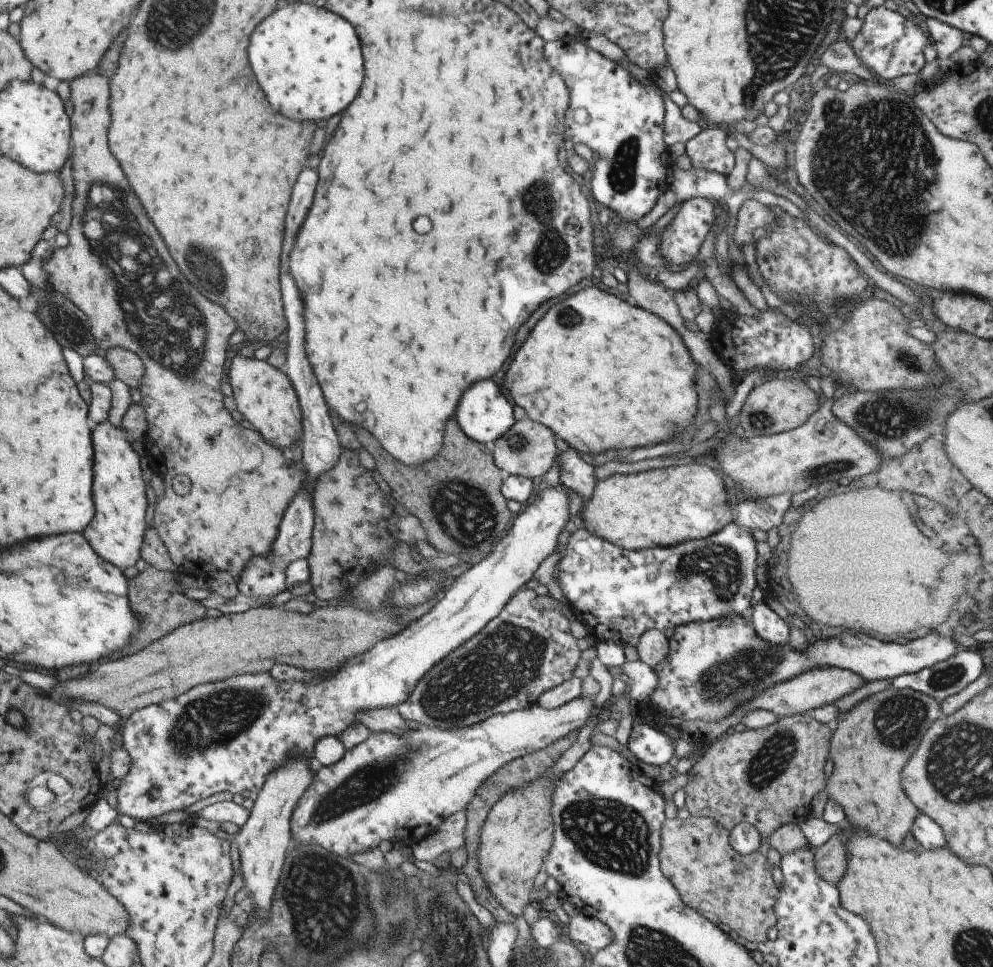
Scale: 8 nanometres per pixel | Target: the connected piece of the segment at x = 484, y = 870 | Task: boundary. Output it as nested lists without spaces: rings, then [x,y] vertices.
[[[540,778],[507,791],[491,808],[482,824],[476,851],[478,869],[489,884],[489,892],[514,917],[521,916],[523,908],[530,902],[533,879],[553,842],[550,808],[556,784],[557,780]]]

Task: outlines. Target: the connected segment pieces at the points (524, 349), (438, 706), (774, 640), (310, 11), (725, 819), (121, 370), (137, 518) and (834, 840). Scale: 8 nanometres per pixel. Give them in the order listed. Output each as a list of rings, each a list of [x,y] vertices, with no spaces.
[[[597,284],[597,286],[583,288],[583,290],[579,290],[573,296],[567,296],[565,300],[553,304],[545,312],[545,316],[533,326],[533,330],[527,336],[527,340],[515,352],[511,364],[509,364],[507,372],[505,372],[504,385],[507,388],[507,392],[511,394],[511,400],[513,400],[516,406],[523,408],[525,414],[527,414],[527,419],[542,424],[576,451],[598,457],[598,455],[607,450],[635,449],[639,446],[667,442],[673,439],[674,435],[678,434],[678,431],[689,427],[698,411],[698,396],[696,384],[694,383],[697,369],[698,366],[690,357],[689,351],[686,350],[681,337],[662,318],[635,306],[628,299],[622,300],[613,294],[609,294],[608,290]]]
[[[533,589],[517,591],[483,629],[429,669],[409,700],[397,706],[401,714],[420,725],[439,725],[441,728],[471,725],[497,713],[508,713],[536,704],[541,693],[571,677],[581,654],[577,639],[569,633],[570,621],[558,608],[559,603],[551,596],[537,595]]]
[[[760,601],[752,607],[750,622],[757,636],[768,643],[784,645],[788,642],[787,624],[769,609],[767,603]]]
[[[290,2],[288,5],[282,5],[277,10],[277,14],[269,16],[259,28],[257,28],[257,34],[253,34],[253,42],[249,46],[249,54],[251,54],[251,62],[253,62],[253,70],[257,70],[257,78],[271,102],[271,106],[281,112],[281,114],[287,114],[287,118],[295,118],[295,120],[329,120],[333,118],[335,114],[347,110],[347,106],[359,96],[359,90],[363,86],[363,78],[365,78],[365,60],[363,60],[363,52],[361,52],[361,40],[357,36],[357,30],[351,22],[341,15],[335,14],[333,11],[327,10],[324,6],[317,8],[313,4],[304,4],[302,2]]]
[[[793,713],[777,717],[775,722],[760,729],[734,732],[715,740],[686,774],[684,806],[690,815],[713,819],[725,830],[733,830],[737,823],[749,823],[762,838],[789,822],[799,824],[810,815],[810,804],[815,794],[824,790],[823,764],[829,756],[831,728],[814,719],[809,713]]]
[[[123,347],[109,349],[105,357],[113,365],[116,378],[128,387],[139,391],[146,373],[144,360],[136,352]]]
[[[109,421],[97,424],[93,431],[96,454],[93,494],[96,500],[96,516],[83,532],[101,558],[123,570],[135,566],[135,562],[142,558],[147,530],[148,489],[143,478],[141,458],[135,452],[133,444],[127,440],[125,431]]]
[[[839,836],[831,837],[813,856],[815,874],[832,885],[842,877],[845,863],[844,842]]]

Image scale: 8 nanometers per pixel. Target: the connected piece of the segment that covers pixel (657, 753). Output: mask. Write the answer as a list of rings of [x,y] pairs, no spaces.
[[[635,718],[626,747],[638,760],[661,767],[673,756],[673,741],[665,732],[655,730],[650,725],[642,723],[639,718]]]

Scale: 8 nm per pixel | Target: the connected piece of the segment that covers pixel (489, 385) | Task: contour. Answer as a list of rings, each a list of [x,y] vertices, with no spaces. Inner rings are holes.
[[[491,378],[475,382],[469,386],[465,394],[461,394],[461,402],[457,402],[455,419],[464,434],[475,442],[483,443],[489,447],[513,424],[512,406],[499,391]]]

